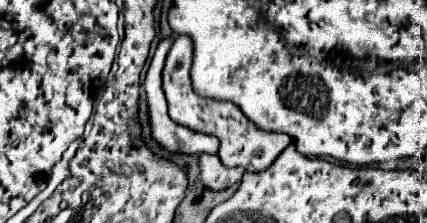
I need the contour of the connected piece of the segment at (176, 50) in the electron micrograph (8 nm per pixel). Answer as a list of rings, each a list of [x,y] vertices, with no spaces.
[[[178,35],[172,43],[172,49],[166,57],[166,65],[162,71],[162,87],[168,101],[170,117],[186,125],[194,131],[210,133],[220,139],[218,155],[226,167],[244,167],[246,171],[264,171],[274,163],[274,159],[292,143],[290,135],[274,133],[274,131],[260,131],[254,127],[254,123],[242,115],[242,111],[228,101],[216,101],[216,99],[204,99],[202,95],[196,95],[192,81],[190,81],[190,67],[192,67],[192,39],[186,35]]]

